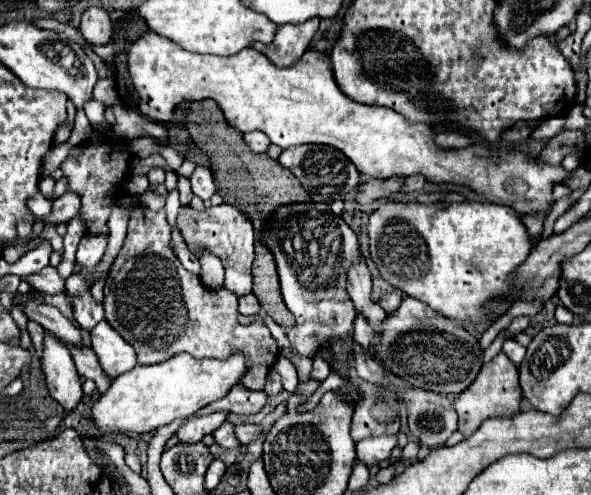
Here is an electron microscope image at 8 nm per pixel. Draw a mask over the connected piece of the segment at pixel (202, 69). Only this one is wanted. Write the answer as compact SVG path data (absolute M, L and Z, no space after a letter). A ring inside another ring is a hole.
M148 29L136 37L126 53L128 71L140 95L140 113L156 123L170 123L176 105L182 101L214 99L236 131L262 131L282 149L306 143L330 145L342 151L360 173L370 177L422 175L430 183L466 185L490 203L508 205L520 215L550 211L554 203L552 187L572 177L562 165L546 165L530 159L524 151L490 149L488 145L440 149L434 143L434 127L408 123L408 119L388 107L362 105L348 99L336 85L330 59L318 51L306 51L298 63L282 69L252 47L232 57L198 55Z

